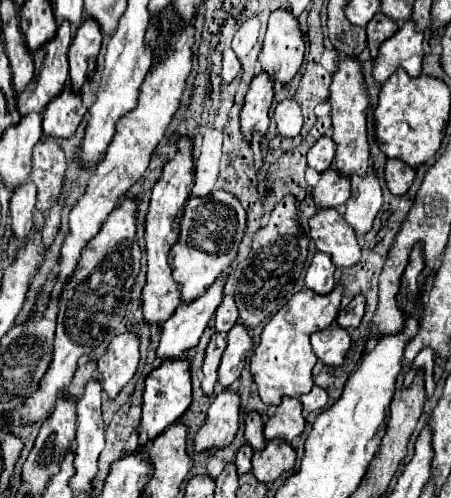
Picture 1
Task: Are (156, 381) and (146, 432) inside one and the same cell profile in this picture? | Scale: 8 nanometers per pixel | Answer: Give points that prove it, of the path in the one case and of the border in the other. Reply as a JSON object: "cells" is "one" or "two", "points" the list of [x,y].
{"cells":"one","points":[[150,406]]}

